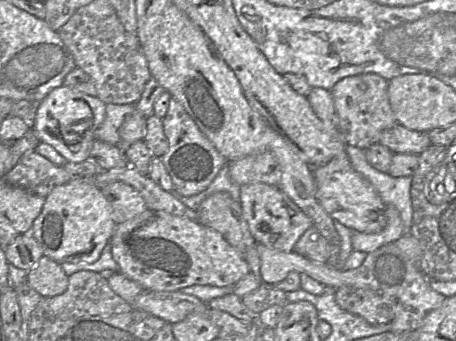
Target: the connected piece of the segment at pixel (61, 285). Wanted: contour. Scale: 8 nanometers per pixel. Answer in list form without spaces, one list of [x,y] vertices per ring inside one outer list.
[[[42,256],[38,264],[27,272],[26,283],[42,297],[53,297],[66,291],[68,277],[60,263]]]

